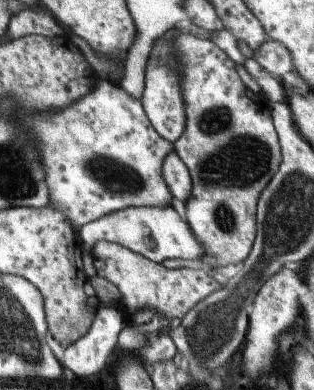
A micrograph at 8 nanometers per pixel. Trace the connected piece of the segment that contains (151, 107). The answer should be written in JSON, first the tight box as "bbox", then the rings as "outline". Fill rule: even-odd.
{"bbox":[142,17,213,143],"outline":[[[188,17],[185,18],[184,23],[178,24],[176,29],[164,34],[155,42],[149,57],[147,71],[145,72],[145,94],[142,98],[150,122],[155,126],[158,134],[161,134],[162,138],[169,140],[171,143],[182,138],[185,128],[188,126],[188,112],[186,112],[188,107],[185,106],[185,91],[181,88],[181,63],[177,62],[182,56],[175,52],[176,47],[173,46],[175,38],[182,33],[202,39],[213,37],[213,32],[204,30]]]}

